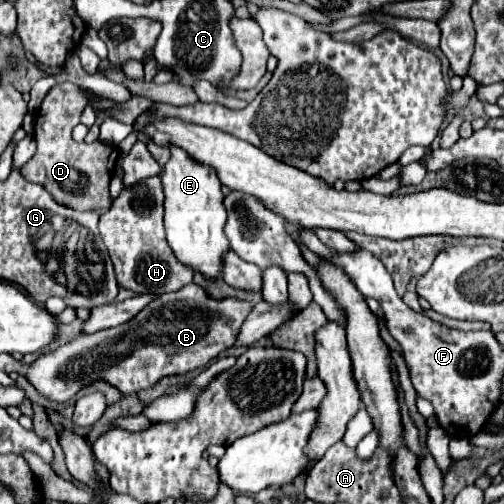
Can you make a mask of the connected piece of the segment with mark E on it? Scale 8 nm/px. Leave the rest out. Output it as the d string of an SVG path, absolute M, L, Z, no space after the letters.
M168 145L170 159L162 167L162 189L164 189L164 225L168 245L174 249L176 257L202 273L208 279L218 279L222 269L222 255L230 249L224 235L226 209L222 205L222 191L218 175L210 165L198 165L182 147Z

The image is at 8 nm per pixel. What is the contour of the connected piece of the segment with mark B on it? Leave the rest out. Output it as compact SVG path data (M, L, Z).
M190 283L180 291L164 293L146 305L134 317L134 325L130 321L92 335L80 335L72 343L42 355L30 367L22 363L18 373L24 373L42 395L56 403L66 403L84 385L100 377L118 387L124 395L132 391L138 393L140 389L154 385L164 375L182 375L206 365L210 359L230 349L236 343L238 329L242 327L242 321L246 321L250 309L254 309L254 303L248 299L214 299L204 287Z

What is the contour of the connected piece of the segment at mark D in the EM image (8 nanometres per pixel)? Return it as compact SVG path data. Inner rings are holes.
M68 81L54 85L46 93L42 105L34 111L34 139L38 143L38 149L34 157L26 165L22 165L20 173L28 181L38 183L46 191L50 191L60 205L72 207L76 211L94 211L102 215L112 205L108 187L120 153L114 145L106 145L100 141L78 143L72 139L72 129L80 123L80 113L86 105L86 93L78 85Z

